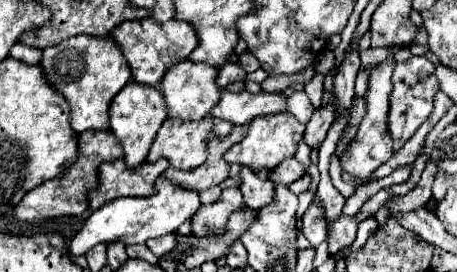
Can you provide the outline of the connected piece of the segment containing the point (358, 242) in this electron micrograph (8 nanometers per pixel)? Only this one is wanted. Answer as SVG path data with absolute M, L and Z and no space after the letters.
M370 217L365 221L361 222L358 226L356 239L353 244L342 249L345 256L360 249L367 241L367 239L377 231L378 223L375 218Z

